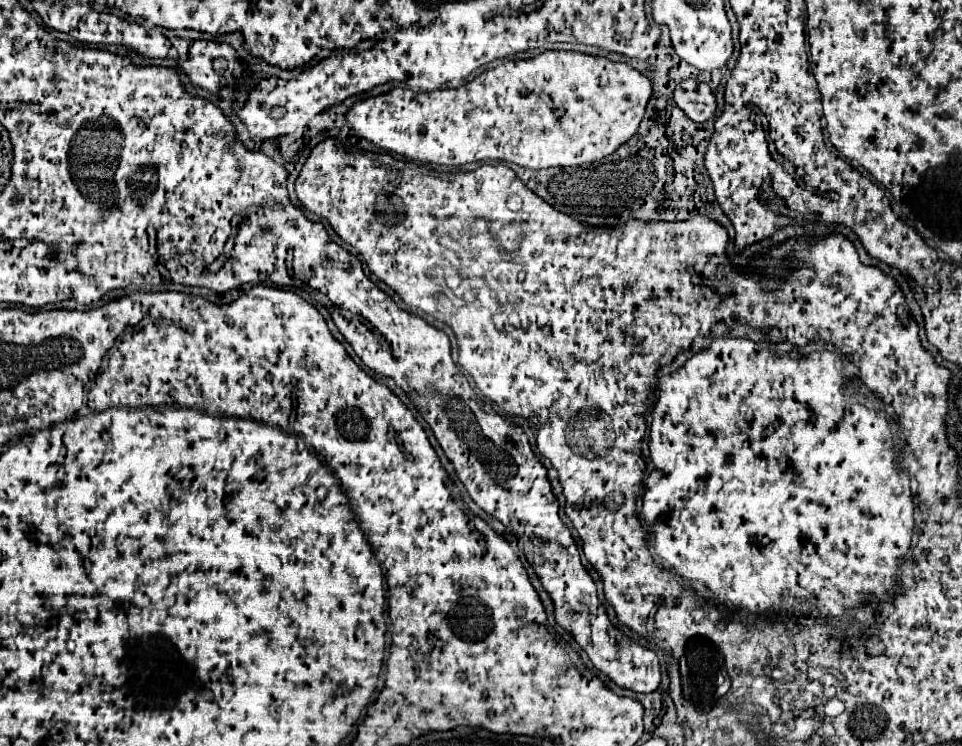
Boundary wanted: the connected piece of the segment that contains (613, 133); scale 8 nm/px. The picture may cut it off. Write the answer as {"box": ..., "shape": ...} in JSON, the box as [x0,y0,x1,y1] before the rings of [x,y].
{"box":[344,50,652,170],"shape":[[[546,50],[530,60],[508,60],[452,90],[414,94],[408,88],[396,86],[386,94],[356,102],[344,118],[356,136],[410,160],[442,166],[496,160],[530,170],[564,168],[598,162],[626,144],[638,132],[652,92],[652,82],[628,64],[582,52]]]}

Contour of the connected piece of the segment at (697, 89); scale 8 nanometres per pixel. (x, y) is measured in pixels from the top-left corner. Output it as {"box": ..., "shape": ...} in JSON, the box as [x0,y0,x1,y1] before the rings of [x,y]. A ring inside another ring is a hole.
{"box":[674,80,716,122],"shape":[[[684,80],[674,90],[676,104],[694,122],[708,122],[716,114],[716,96],[708,84],[698,80]]]}

